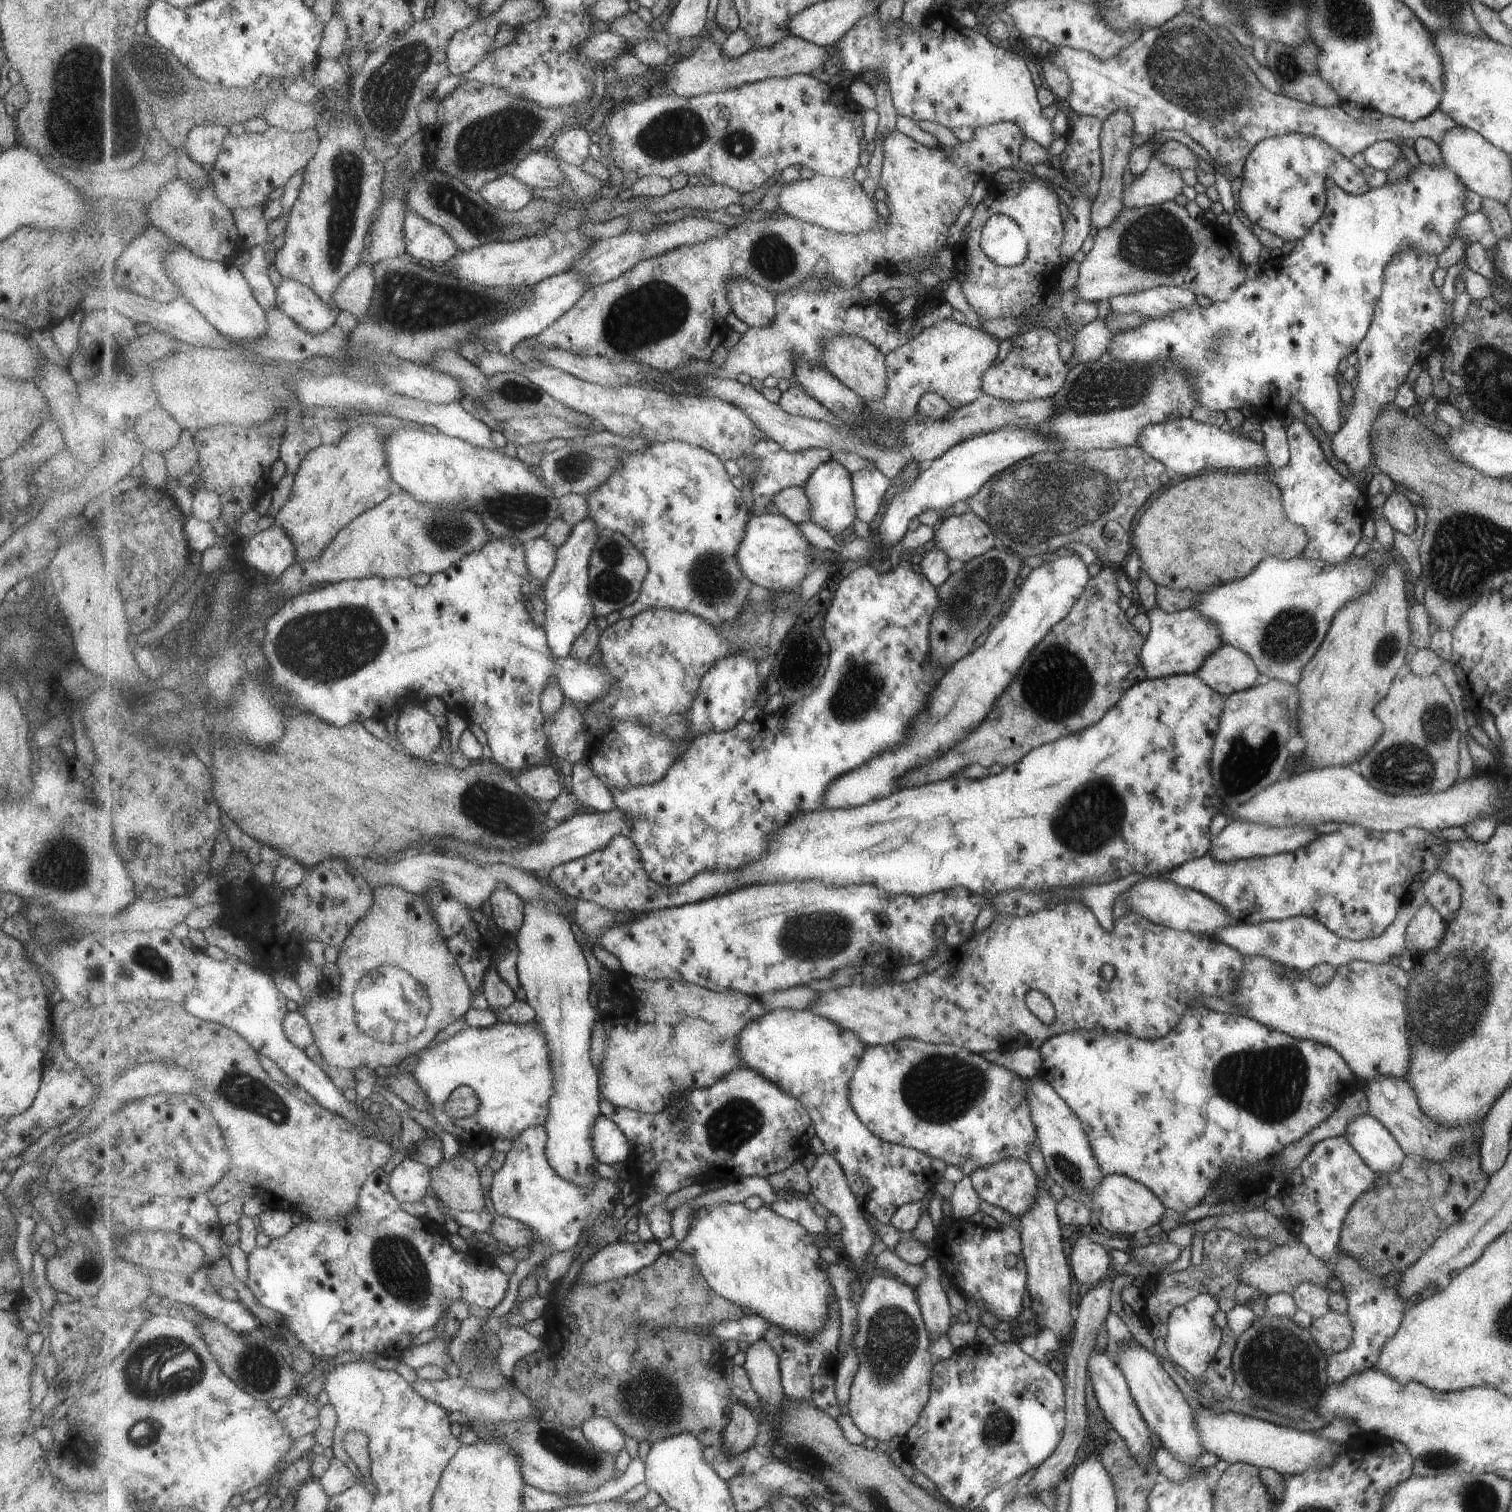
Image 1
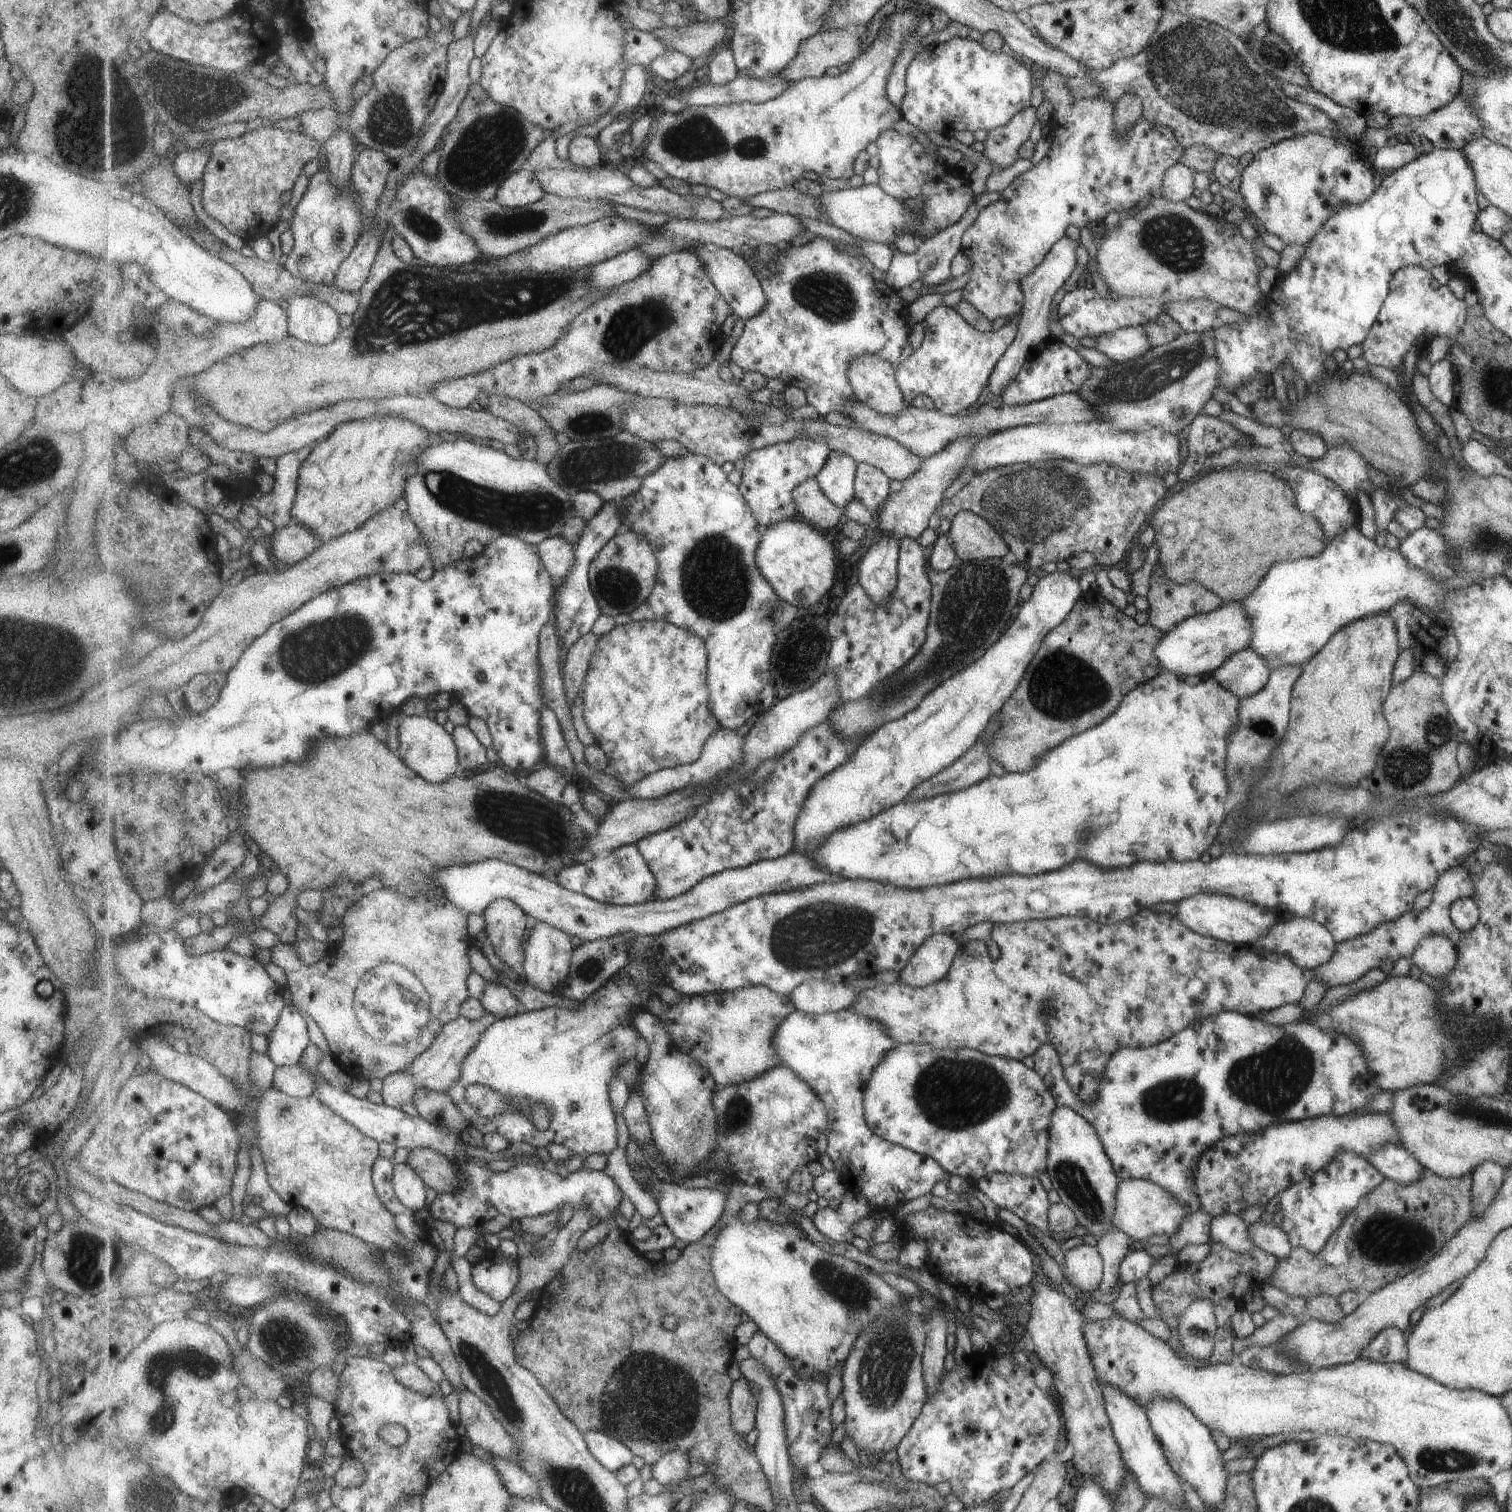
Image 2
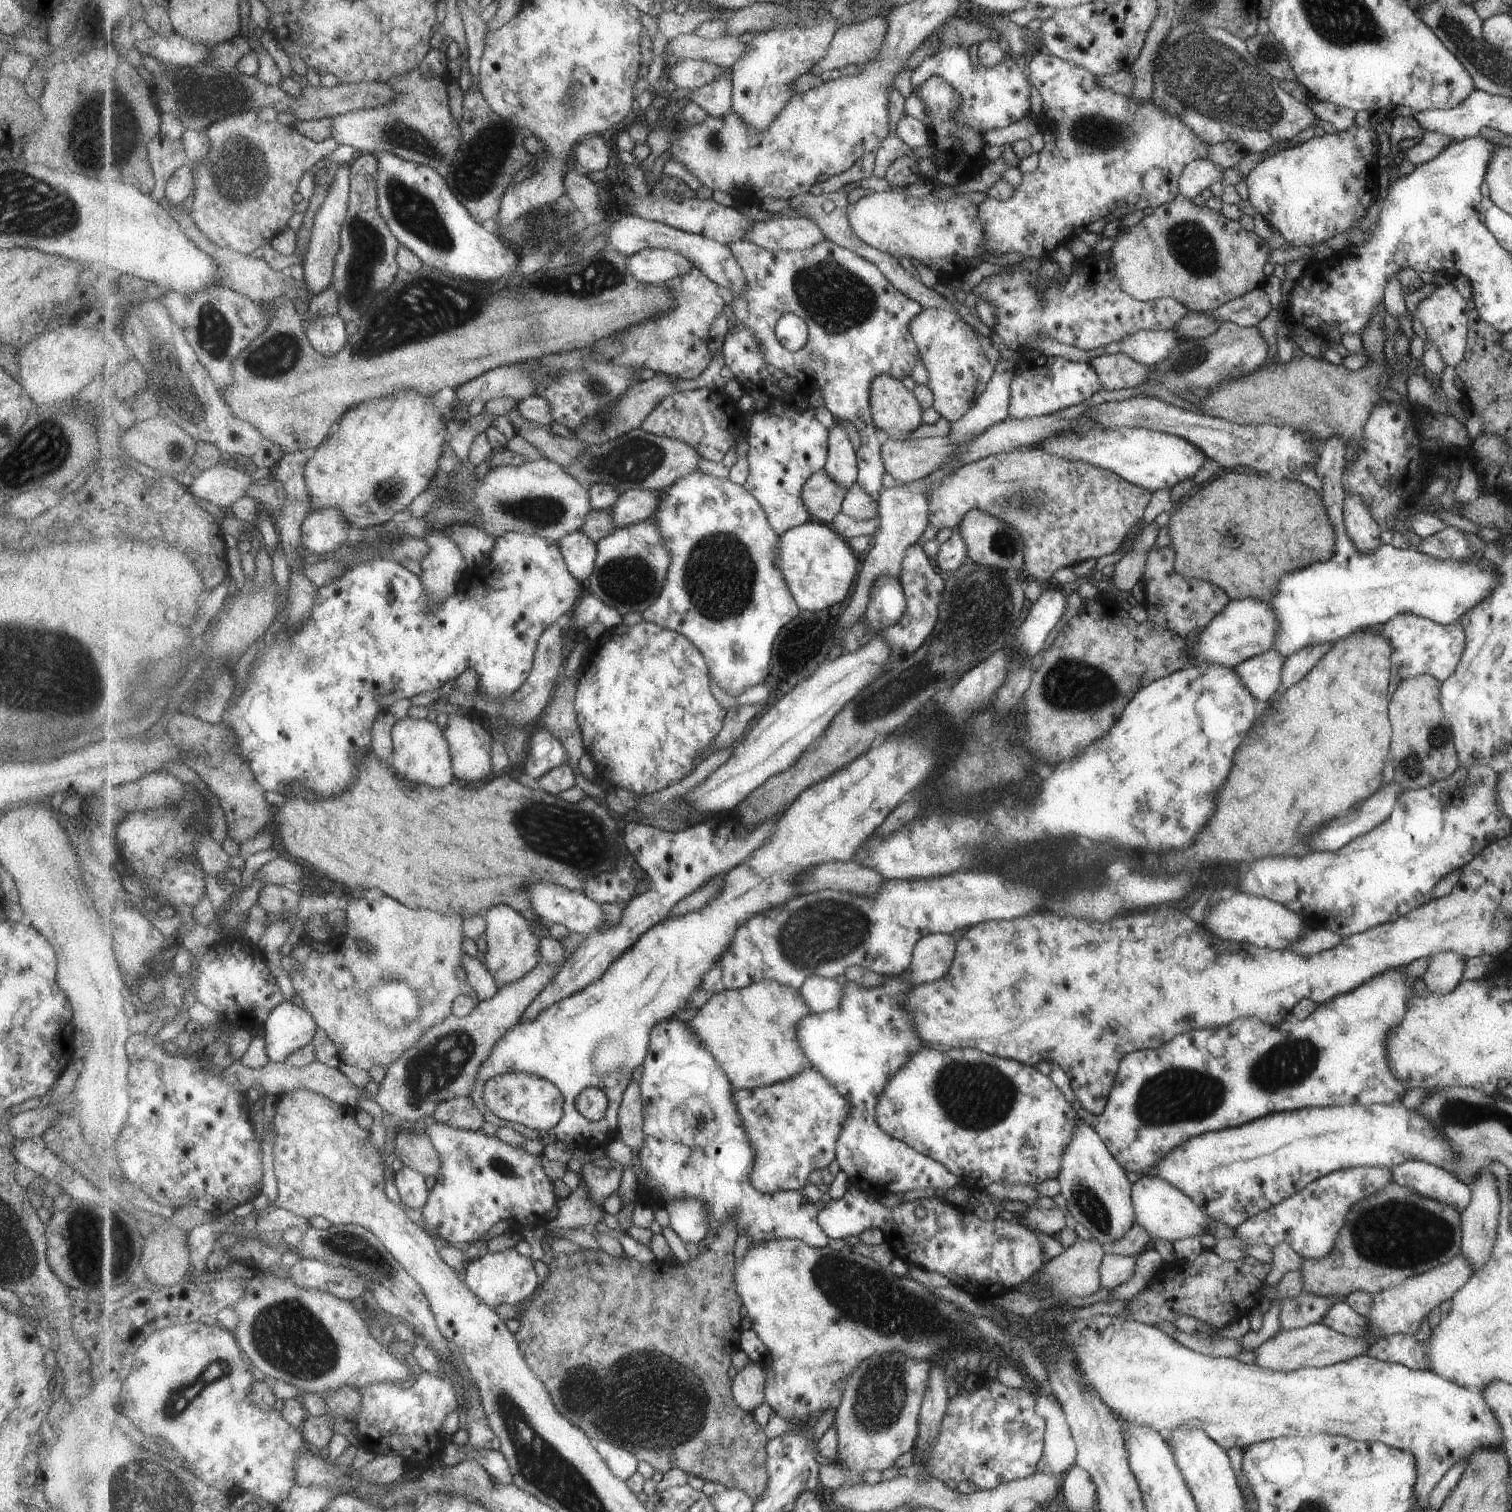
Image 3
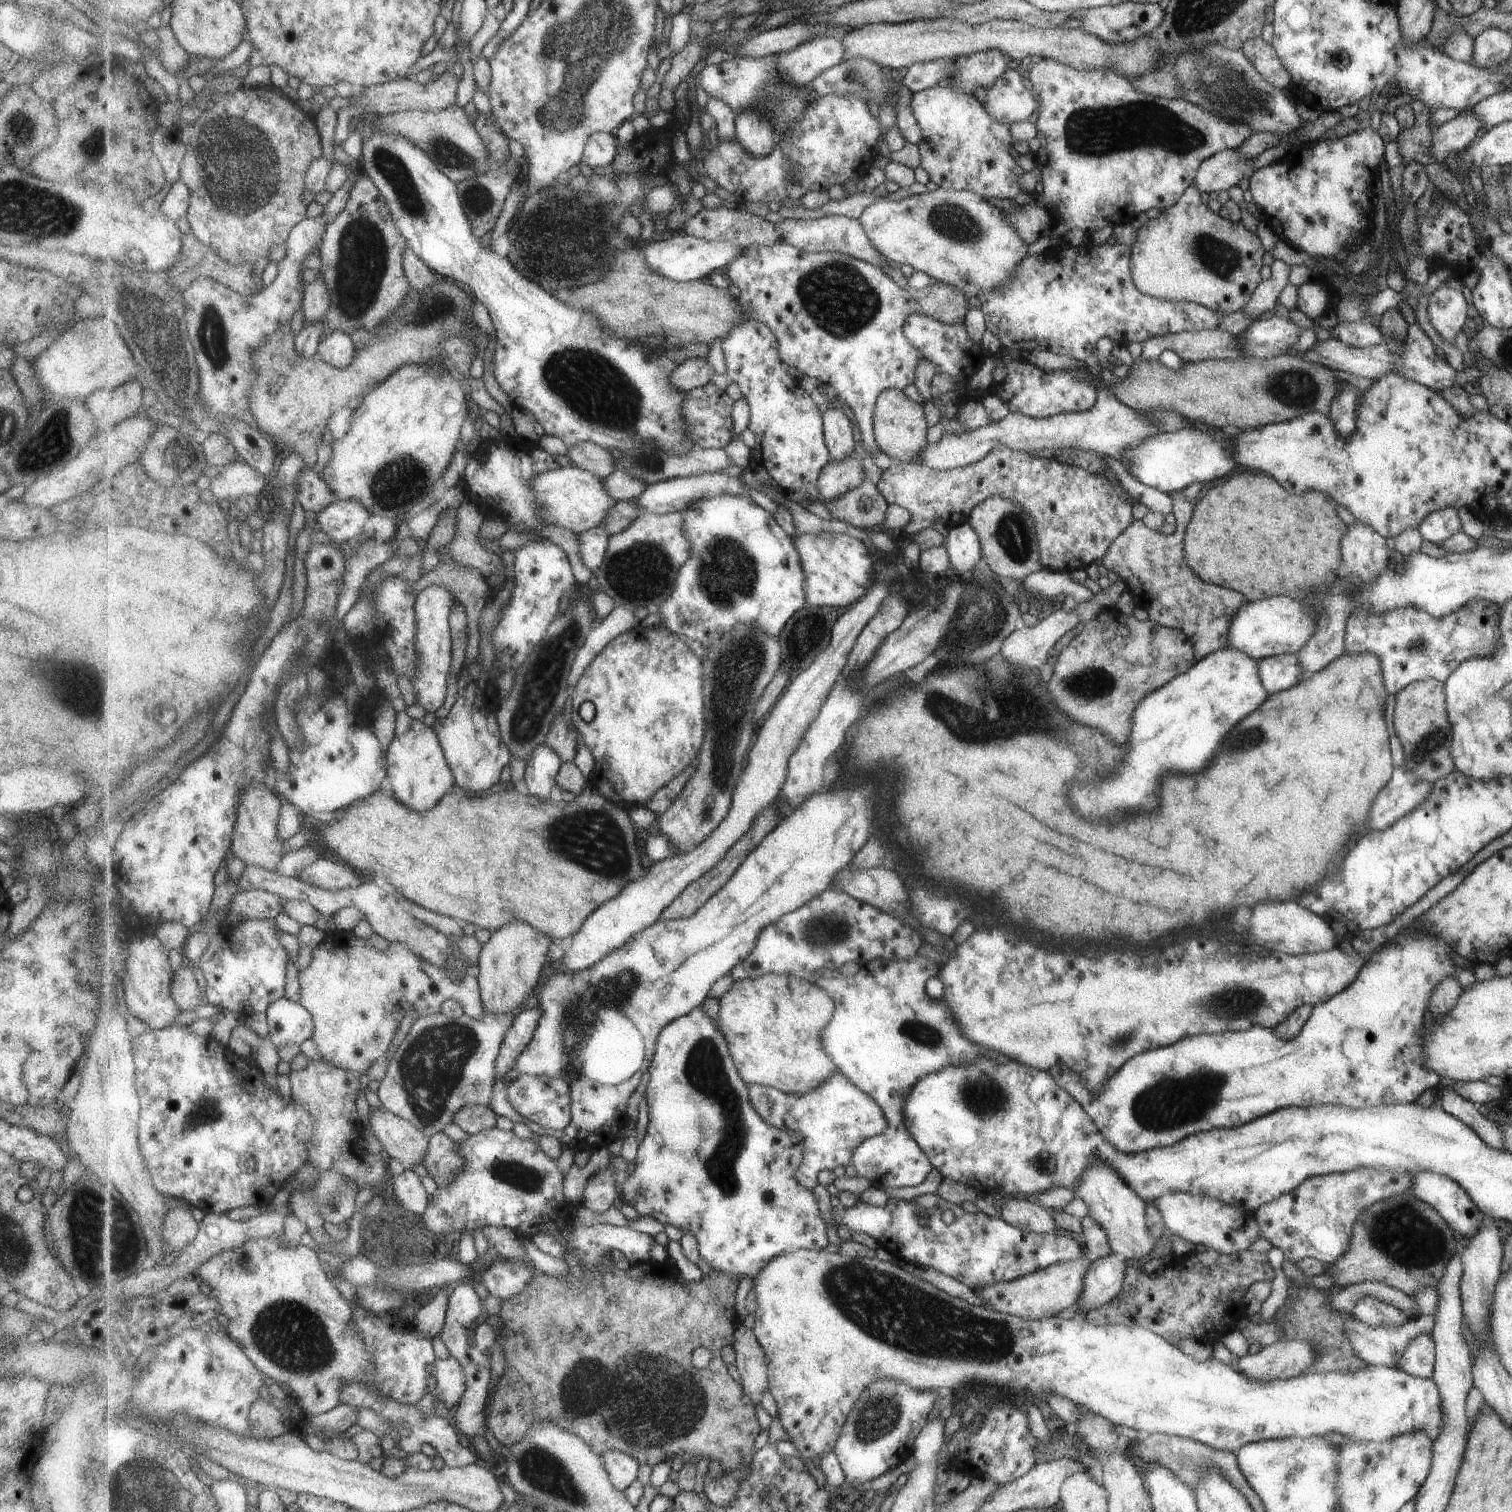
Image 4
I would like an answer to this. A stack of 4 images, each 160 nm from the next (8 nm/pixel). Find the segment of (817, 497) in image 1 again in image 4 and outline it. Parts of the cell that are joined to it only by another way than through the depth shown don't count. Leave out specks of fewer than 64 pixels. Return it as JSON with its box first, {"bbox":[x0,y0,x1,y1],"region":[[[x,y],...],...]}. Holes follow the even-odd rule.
{"bbox":[824,404,855,460],"region":[[[830,404],[824,412],[824,431],[826,443],[830,448],[832,460],[843,460],[853,455],[855,438],[853,438],[852,417],[843,412],[839,405]]]}

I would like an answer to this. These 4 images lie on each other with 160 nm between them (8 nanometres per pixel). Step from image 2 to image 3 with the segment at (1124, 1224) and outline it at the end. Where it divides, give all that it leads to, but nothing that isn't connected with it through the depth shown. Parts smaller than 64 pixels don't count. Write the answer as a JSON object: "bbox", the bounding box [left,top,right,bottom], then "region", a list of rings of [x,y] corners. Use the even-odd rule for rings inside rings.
{"bbox":[1131,1175,1213,1242],"region":[[[1143,1175],[1131,1186],[1132,1207],[1135,1212],[1134,1222],[1149,1233],[1151,1240],[1161,1239],[1173,1242],[1181,1238],[1202,1235],[1210,1224],[1210,1220],[1213,1220],[1185,1193],[1159,1177]]]}

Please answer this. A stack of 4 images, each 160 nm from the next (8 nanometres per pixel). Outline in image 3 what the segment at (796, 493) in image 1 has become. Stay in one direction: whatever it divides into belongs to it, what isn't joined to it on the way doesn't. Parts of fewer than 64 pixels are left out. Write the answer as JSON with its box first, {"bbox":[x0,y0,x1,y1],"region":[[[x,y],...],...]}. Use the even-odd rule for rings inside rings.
{"bbox":[803,470,848,524],"region":[[[825,470],[817,471],[803,487],[803,498],[812,520],[831,524],[833,517],[842,511],[848,488],[839,484]]]}

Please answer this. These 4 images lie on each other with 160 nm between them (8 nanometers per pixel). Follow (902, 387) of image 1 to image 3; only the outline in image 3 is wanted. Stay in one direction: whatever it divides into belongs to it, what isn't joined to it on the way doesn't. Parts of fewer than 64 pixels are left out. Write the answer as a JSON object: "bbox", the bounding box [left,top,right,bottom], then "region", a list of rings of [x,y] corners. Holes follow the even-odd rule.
{"bbox":[908,251,1189,423],"region":[[[1109,251],[1101,253],[1100,255],[1092,252],[1082,260],[1074,262],[1071,274],[1069,274],[1069,276],[1066,278],[1061,275],[1060,270],[1061,269],[1059,268],[1059,271],[1054,274],[1054,277],[1048,282],[1048,285],[1045,285],[1042,288],[1042,291],[1040,291],[1040,288],[1038,287],[1038,283],[1040,282],[1040,274],[1037,271],[1021,269],[1017,265],[1005,266],[1005,268],[1000,269],[998,268],[992,275],[981,278],[980,282],[971,288],[970,292],[973,294],[973,296],[975,296],[975,298],[982,300],[984,303],[990,304],[994,308],[994,311],[996,312],[996,321],[991,327],[991,330],[995,332],[997,336],[999,336],[999,338],[1002,340],[1002,344],[1004,344],[1004,347],[1017,351],[1018,349],[1025,347],[1030,340],[1035,341],[1040,337],[1048,337],[1051,340],[1056,340],[1058,343],[1069,345],[1082,351],[1088,351],[1097,348],[1098,346],[1106,346],[1110,342],[1121,342],[1121,340],[1125,339],[1126,336],[1135,335],[1139,331],[1169,331],[1175,328],[1175,326],[1179,324],[1179,322],[1183,320],[1187,314],[1189,314],[1189,310],[1187,310],[1186,305],[1182,305],[1175,299],[1163,297],[1152,301],[1136,301],[1134,297],[1129,296],[1126,292],[1123,292],[1123,289],[1119,284],[1119,279],[1113,274],[1114,270],[1111,266]],[[924,308],[910,320],[908,329],[927,371],[925,386],[930,388],[935,412],[951,423],[961,419],[993,374],[1000,359],[997,347],[989,337],[975,332],[955,310]]]}

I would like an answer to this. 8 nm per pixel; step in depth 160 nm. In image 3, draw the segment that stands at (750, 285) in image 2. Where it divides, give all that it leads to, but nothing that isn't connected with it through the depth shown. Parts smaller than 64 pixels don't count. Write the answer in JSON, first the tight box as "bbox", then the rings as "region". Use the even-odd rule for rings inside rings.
{"bbox":[604,214,747,296],"region":[[[623,214],[623,217],[618,222],[611,222],[609,230],[604,234],[607,247],[614,248],[628,257],[648,248],[676,250],[684,254],[695,267],[702,270],[708,277],[711,277],[711,280],[714,280],[718,286],[728,288],[733,295],[739,296],[744,293],[747,276],[737,262],[730,245],[721,244],[703,235],[679,230],[659,221],[650,221],[639,215]]]}

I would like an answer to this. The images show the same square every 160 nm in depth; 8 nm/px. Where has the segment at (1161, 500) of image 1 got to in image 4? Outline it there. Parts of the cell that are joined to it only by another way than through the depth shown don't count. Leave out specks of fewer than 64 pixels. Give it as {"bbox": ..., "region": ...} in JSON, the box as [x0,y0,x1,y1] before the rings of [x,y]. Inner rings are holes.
{"bbox":[1183,472,1348,601],"region":[[[1239,472],[1239,474],[1231,474],[1223,484],[1217,484],[1215,488],[1207,490],[1205,495],[1195,504],[1195,520],[1192,518],[1187,523],[1185,530],[1185,540],[1183,546],[1184,560],[1186,564],[1201,580],[1219,585],[1231,589],[1235,592],[1240,592],[1247,601],[1256,601],[1259,599],[1266,599],[1273,595],[1285,595],[1293,597],[1294,599],[1311,599],[1314,593],[1323,593],[1326,589],[1329,589],[1334,582],[1335,570],[1339,564],[1339,540],[1342,540],[1341,536],[1345,536],[1348,528],[1345,528],[1345,524],[1339,520],[1335,508],[1327,502],[1324,494],[1319,491],[1305,491],[1293,496],[1293,494],[1287,494],[1282,485],[1274,479],[1274,477],[1262,472]]]}

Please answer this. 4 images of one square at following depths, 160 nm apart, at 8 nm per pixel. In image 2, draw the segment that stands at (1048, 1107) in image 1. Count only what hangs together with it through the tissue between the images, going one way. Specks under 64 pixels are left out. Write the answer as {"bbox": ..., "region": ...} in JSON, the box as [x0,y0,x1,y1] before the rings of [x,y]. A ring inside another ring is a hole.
{"bbox":[1046,1104,1119,1239],"region":[[[1056,1104],[1048,1128],[1048,1140],[1046,1173],[1053,1190],[1057,1192],[1060,1201],[1074,1212],[1077,1224],[1096,1239],[1101,1238],[1113,1230],[1119,1176],[1114,1172],[1111,1160],[1098,1139],[1098,1133],[1079,1113]]]}

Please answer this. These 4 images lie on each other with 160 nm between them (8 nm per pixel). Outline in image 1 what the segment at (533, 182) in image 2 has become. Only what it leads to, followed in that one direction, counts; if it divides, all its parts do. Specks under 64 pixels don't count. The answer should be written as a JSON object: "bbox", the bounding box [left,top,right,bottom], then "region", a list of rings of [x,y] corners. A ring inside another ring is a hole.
{"bbox":[478,175,534,211],"region":[[[503,175],[495,181],[489,181],[485,185],[478,186],[480,196],[495,208],[503,211],[519,211],[534,198],[531,196],[531,188],[518,181],[514,175]]]}

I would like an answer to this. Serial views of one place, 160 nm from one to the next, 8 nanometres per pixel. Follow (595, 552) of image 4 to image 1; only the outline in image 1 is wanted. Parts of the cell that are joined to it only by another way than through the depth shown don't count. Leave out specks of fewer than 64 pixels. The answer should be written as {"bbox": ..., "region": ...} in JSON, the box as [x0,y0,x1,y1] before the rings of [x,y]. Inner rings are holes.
{"bbox":[524,537,558,582],"region":[[[543,537],[525,542],[524,548],[525,560],[531,576],[544,582],[555,568],[558,548]]]}

